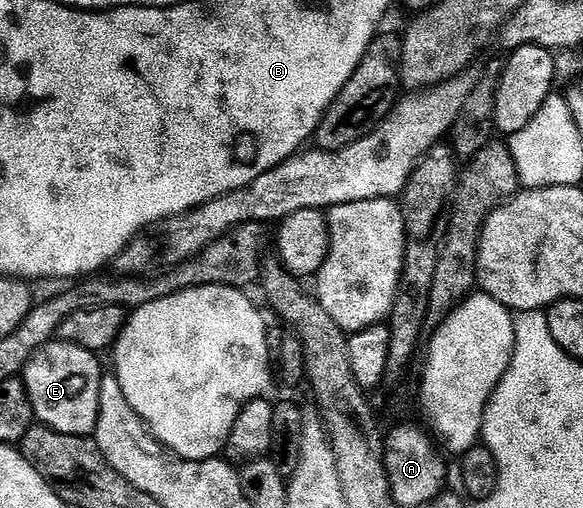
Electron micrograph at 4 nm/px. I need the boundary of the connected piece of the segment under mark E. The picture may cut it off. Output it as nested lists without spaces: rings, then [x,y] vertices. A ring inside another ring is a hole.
[[[52,341],[40,347],[21,376],[35,410],[35,419],[40,424],[70,435],[90,436],[94,432],[99,416],[101,381],[105,374],[99,359],[96,352],[72,343]]]

